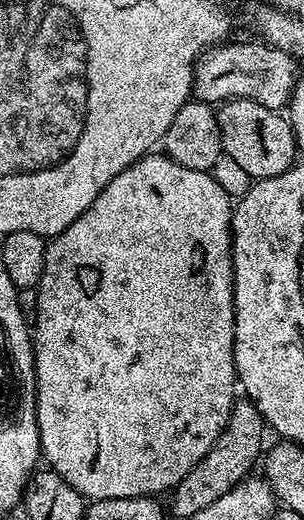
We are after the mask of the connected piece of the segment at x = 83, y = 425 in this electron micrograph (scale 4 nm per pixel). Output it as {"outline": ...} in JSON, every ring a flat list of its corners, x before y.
{"outline":[[152,151,152,152,149,152,149,153,146,153,146,154,145,154,145,155,144,155,144,157,142,157,142,158,141,158,141,159,137,159,137,160,136,160,136,161,134,161,134,162,133,162,133,164,132,164,132,165,130,165,130,166,129,166,129,167,125,167,125,171,121,171,121,175,117,175,117,179,113,179,113,180,112,180,112,181,111,181,111,182,110,182,110,183,109,183,109,187,105,187,105,191,101,191,101,195,97,195,97,199,93,199,93,203,92,203,92,204,91,204,91,205,90,205,90,207,89,207,89,208,87,208,87,209,86,209,86,211,85,211,85,212,84,212,84,213,83,213,83,214,81,214,81,216,79,216,79,218,78,218,78,219,76,219,76,220,75,220,75,221,74,221,74,222,73,222,73,223,69,223,69,227,68,227,68,228,67,228,67,229,66,229,66,230,65,230,65,231,61,231,61,232,60,232,60,233,59,233,59,234,58,234,58,235,57,235,57,236,56,236,56,237,52,237,52,238,50,238,50,240,48,240,48,241,47,241,47,250,46,250,46,251,45,251,45,271,44,271,44,272,43,272,43,274,42,274,42,275,41,275,41,279,40,279,40,280,39,280,39,284,38,284,38,286,37,286,37,288,38,288,38,290,39,290,39,298,38,298,38,299,37,299,37,315,36,315,36,316,35,316,35,320,34,320,34,322,33,322,33,344,34,344,34,346,35,346,35,410,36,410,36,411,37,411,37,427,38,427,38,428,39,428,39,448,40,448,40,450,41,450,41,457,42,457,42,460,43,460,43,461,44,461,44,462,46,462,46,464,47,464,47,465,48,465,48,466,50,466,50,468,52,468,52,469,54,469,54,470,55,470,55,472,57,472,57,473,59,473,59,474,60,474,60,475,61,475,61,479,65,479,65,483,69,483,69,484,70,484,70,485,71,485,71,486,72,486,72,487,74,487,74,488,75,488,75,489,76,489,76,490,77,490,77,492,78,492,78,493,79,493,79,494,80,494,80,495,82,495,82,496,83,496,83,498,84,498,84,499,90,499,90,500,91,500,91,501,100,501,100,500,101,500,101,499,125,499,125,498,126,498,126,497,153,497,153,496,156,496,156,495,163,495,163,492,165,492,165,493,164,493,164,494,166,494,166,493,167,493,167,492,168,492,168,491,171,491,171,490,174,490,174,488,175,488,175,485,176,485,176,484,177,484,177,483,181,483,181,479,185,479,185,475,189,475,189,471,193,471,193,467,197,467,197,463,201,463,201,459,202,459,202,458,203,458,203,457,204,457,204,455,205,455,205,454,206,454,206,453,208,453,208,451,210,451,210,449,211,449,211,448,212,448,212,447,213,447,213,443,217,443,217,439,218,439,218,438,219,438,219,436,220,436,220,435,221,435,221,431,222,431,222,430,223,430,223,428,224,428,224,427,226,427,226,425,227,425,227,420,228,420,228,419,229,419,229,415,230,415,230,414,231,414,231,409,232,409,232,407,233,407,233,406,234,406,234,405,235,405,235,403,236,403,236,400,237,400,237,394,235,394,235,389,236,389,236,393,237,393,237,378,236,378,236,375,235,375,235,266,234,266,234,265,232,265,232,263,231,263,231,215,232,215,232,212,233,212,233,199,232,199,232,197,230,197,230,196,229,196,229,194,228,194,228,193,227,193,227,192,225,192,225,191,224,191,224,189,222,189,222,187,221,187,221,183,217,183,217,179,216,179,216,178,215,178,215,177,213,177,213,176,211,176,211,174,210,174,210,172,208,172,208,171,193,171,193,170,192,170,192,169,190,169,190,168,189,168,189,167,181,167,181,163,177,163,177,162,176,162,176,161,175,161,175,160,174,160,174,159,172,159,172,157,168,157,168,156,167,156,167,154,166,154,166,153,164,153,164,152,162,152,162,151]]}

